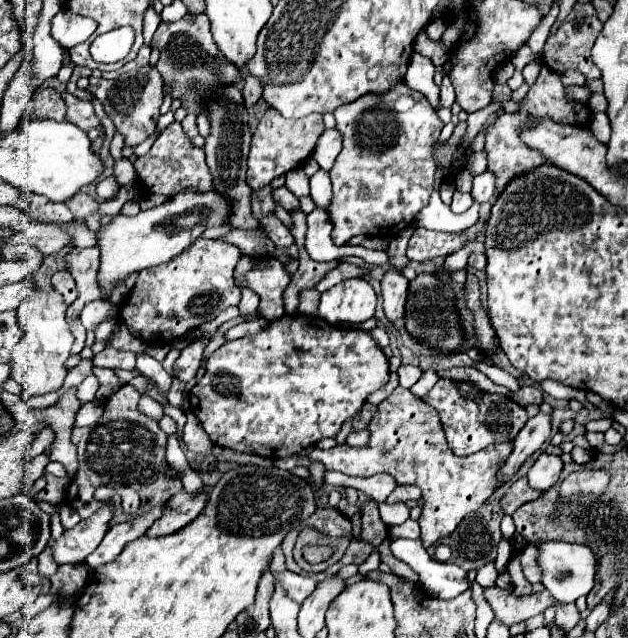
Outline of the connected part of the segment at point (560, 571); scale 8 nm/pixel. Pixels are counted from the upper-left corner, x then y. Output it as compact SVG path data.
M537 542L535 544L539 554L537 554L537 566L541 568L541 584L551 592L551 596L557 602L575 602L579 596L587 596L589 590L593 588L593 578L595 578L595 558L593 552L587 546L581 544L565 544L565 542Z

